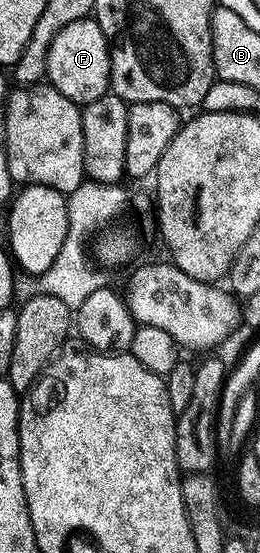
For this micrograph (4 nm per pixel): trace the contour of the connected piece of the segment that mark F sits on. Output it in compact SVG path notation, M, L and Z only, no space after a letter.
M93 18L68 22L52 42L46 55L46 80L64 98L85 106L110 92L110 44Z

